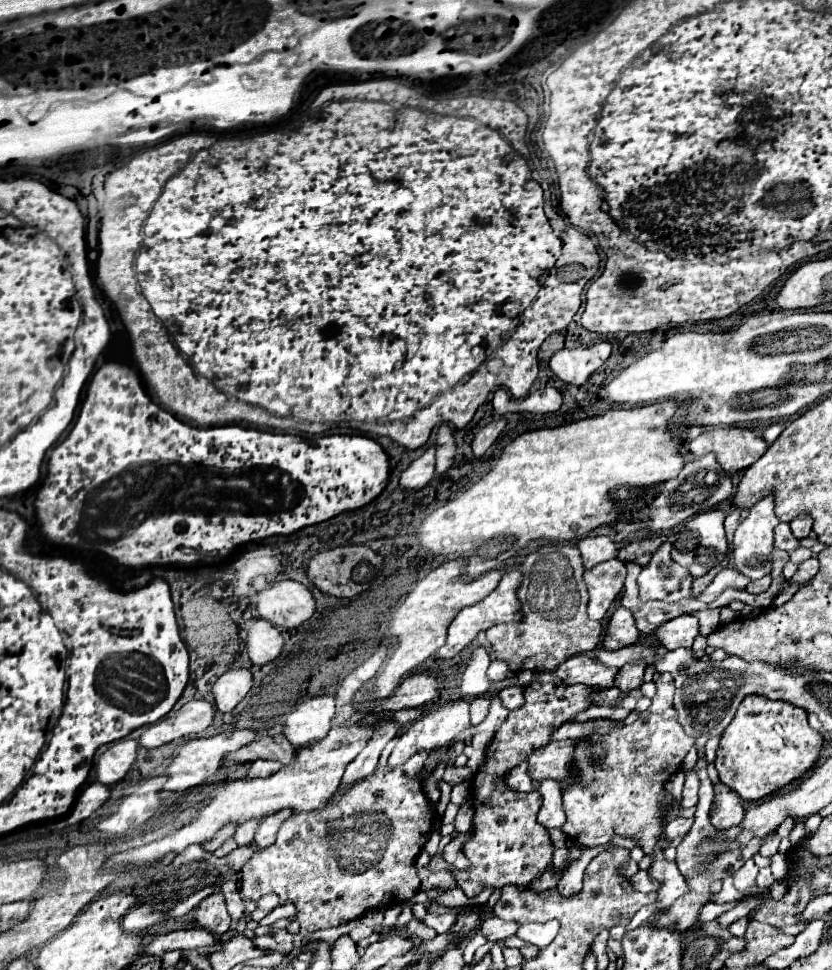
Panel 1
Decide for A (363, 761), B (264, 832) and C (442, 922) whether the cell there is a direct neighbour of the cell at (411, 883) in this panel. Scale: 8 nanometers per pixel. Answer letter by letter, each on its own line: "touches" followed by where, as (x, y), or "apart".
A: touches (357, 782)
B: touches (276, 834)
C: apart

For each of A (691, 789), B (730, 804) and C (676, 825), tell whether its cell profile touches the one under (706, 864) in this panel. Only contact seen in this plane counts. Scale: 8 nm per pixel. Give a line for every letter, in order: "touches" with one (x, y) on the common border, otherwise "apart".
A: touches (699, 785)
B: touches (720, 828)
C: touches (691, 827)

